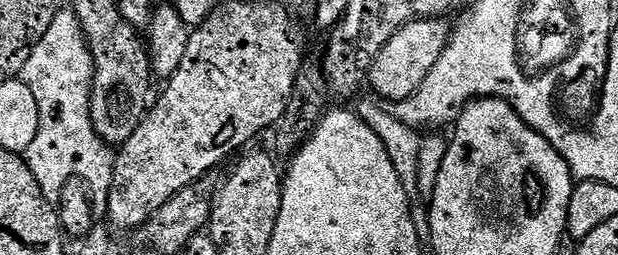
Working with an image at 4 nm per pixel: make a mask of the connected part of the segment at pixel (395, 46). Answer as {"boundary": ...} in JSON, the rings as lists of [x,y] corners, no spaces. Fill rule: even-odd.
{"boundary":[[[437,18],[419,19],[395,34],[368,71],[368,83],[370,79],[375,96],[383,95],[378,97],[386,101],[407,100],[418,90],[448,42],[448,27],[444,23]]]}

